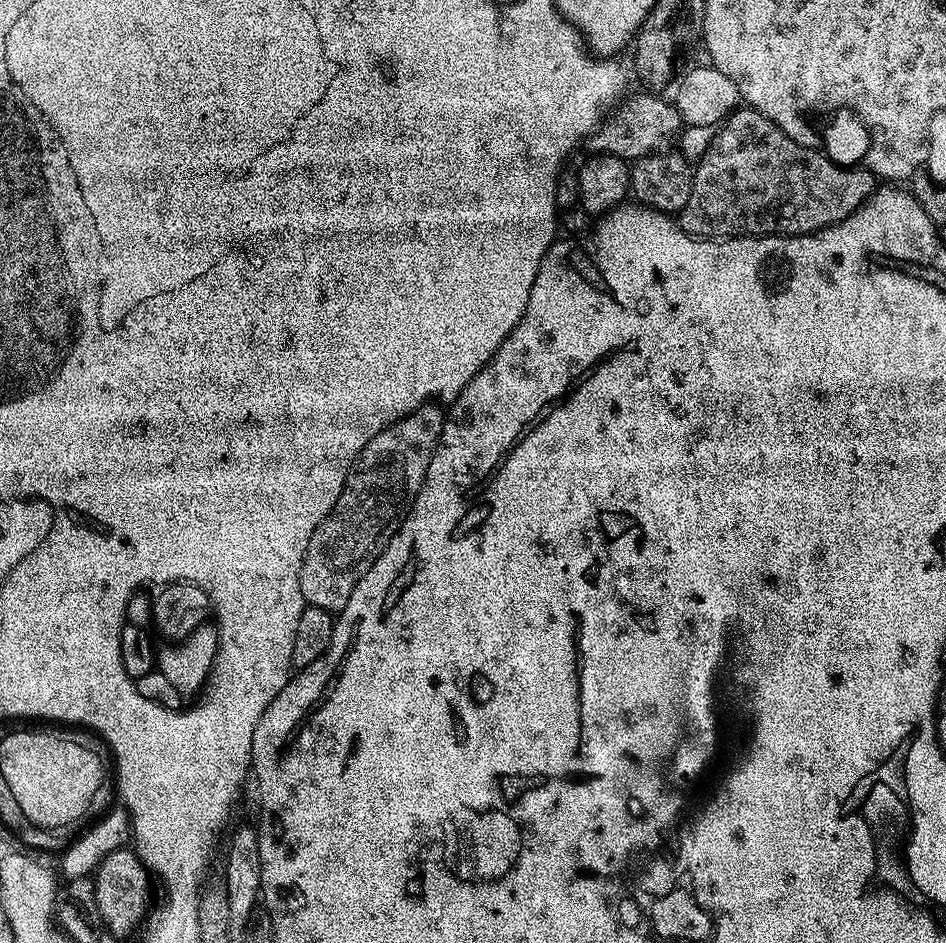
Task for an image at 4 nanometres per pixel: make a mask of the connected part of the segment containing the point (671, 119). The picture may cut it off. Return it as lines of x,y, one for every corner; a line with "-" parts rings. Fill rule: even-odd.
636,96
625,99
611,113
610,118
605,119
600,127
592,133
590,145
592,152
616,156
619,160
635,162
644,156
650,156
669,147
668,144
677,139
682,132
682,119
680,111
675,103
663,100
660,96

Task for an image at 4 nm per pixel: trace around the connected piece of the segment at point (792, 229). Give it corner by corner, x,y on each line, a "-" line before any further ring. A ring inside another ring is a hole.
747,106
737,107
727,119
719,125
718,131
713,135
709,148
705,150
704,156
695,161
692,173
692,189
690,198
686,206
678,214
678,223
684,231
697,238
727,238
729,236
805,236
811,232
821,232
823,228
828,228
831,224
842,222
850,214
854,214
862,207
874,192
877,191
878,180
868,171
867,167
857,166
854,168
843,168
840,164
835,164
823,151
812,149
812,146
805,146
794,142
784,133
770,118
755,112
753,108

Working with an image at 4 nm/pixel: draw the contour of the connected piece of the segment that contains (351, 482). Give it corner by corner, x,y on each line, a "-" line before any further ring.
429,402
408,416
403,416
398,422
386,426
382,434
374,434
374,438
370,438
362,454
357,456
352,471
348,473
348,481
344,483
338,502
334,502
328,517
314,530
310,546
306,546
300,571
305,605
339,614
346,602
350,602
354,586
358,586
362,574
366,574
366,570
370,570
370,566
380,557
382,550
388,545
393,534
400,529
401,520
411,508
430,466
430,458
434,454
436,444
440,441
445,415
443,407

